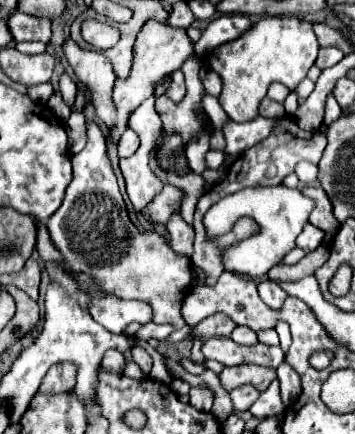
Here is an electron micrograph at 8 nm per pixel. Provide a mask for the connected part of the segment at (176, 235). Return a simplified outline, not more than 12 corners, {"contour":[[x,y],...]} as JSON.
{"contour":[[176,213],[166,223],[170,245],[192,257],[194,229]]}

